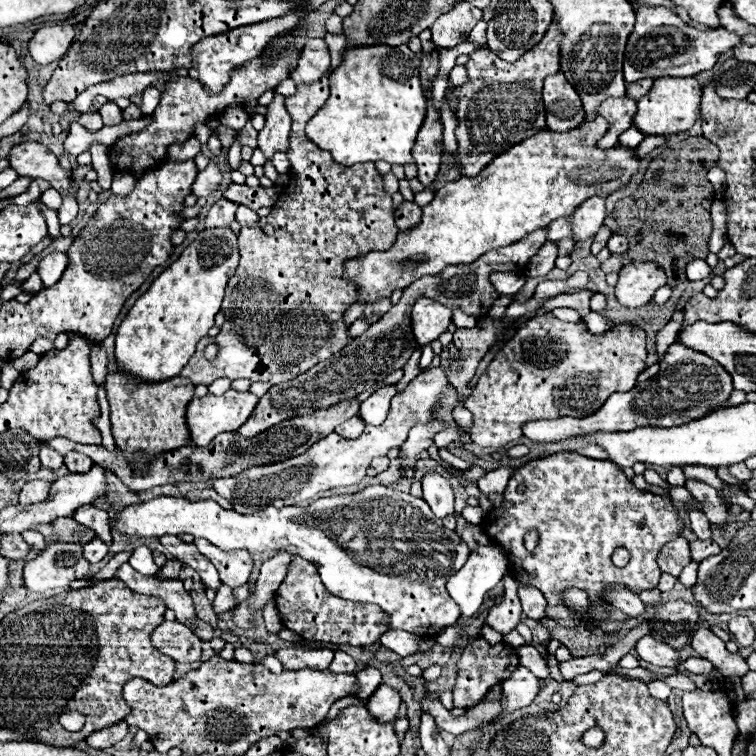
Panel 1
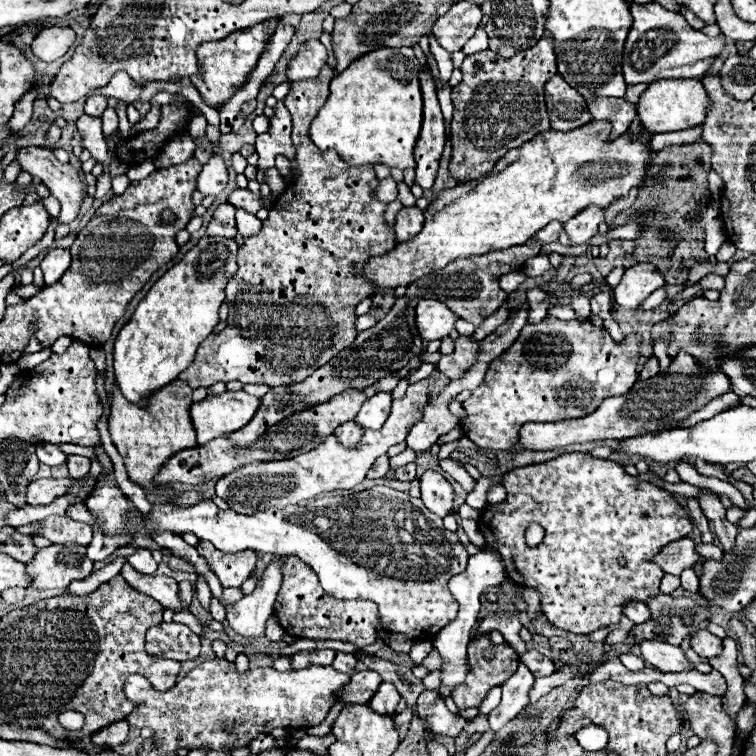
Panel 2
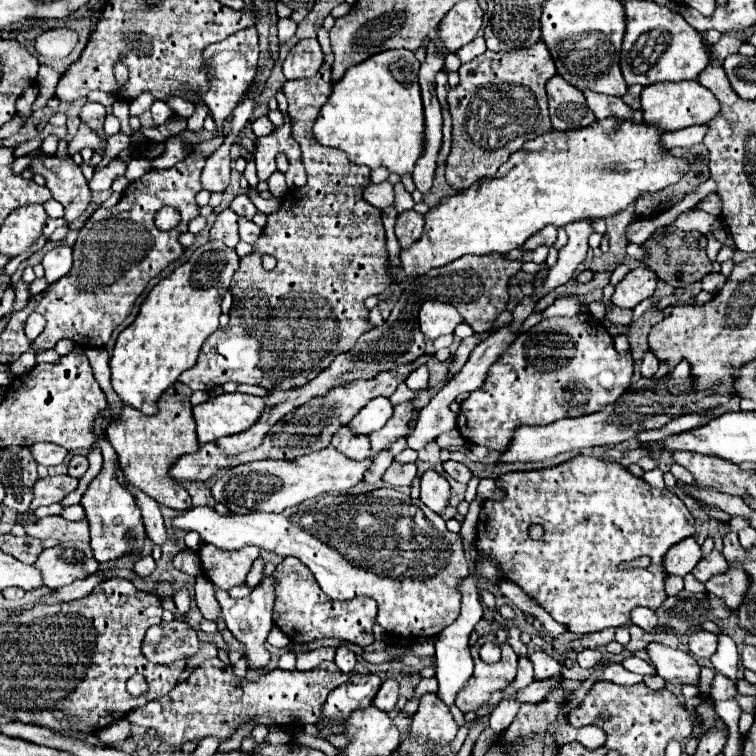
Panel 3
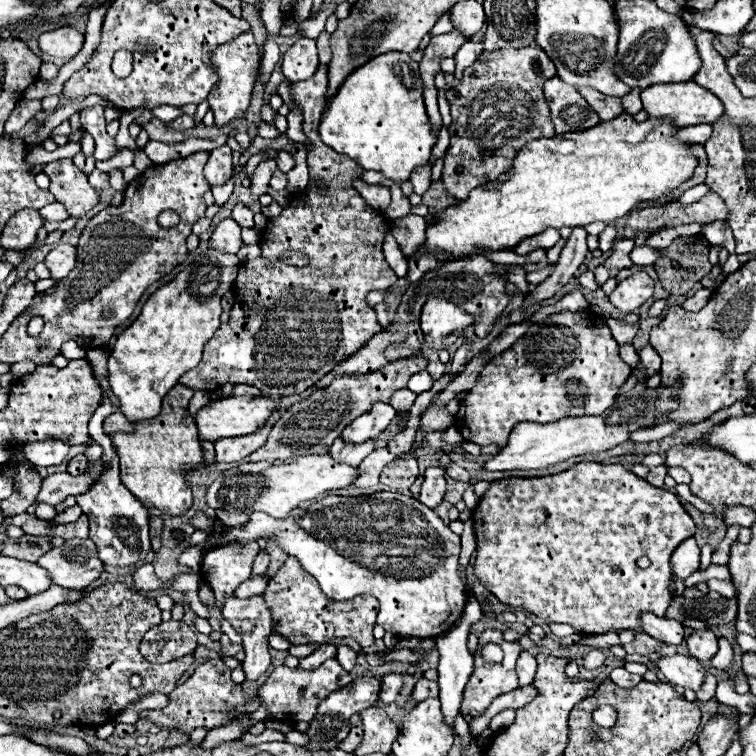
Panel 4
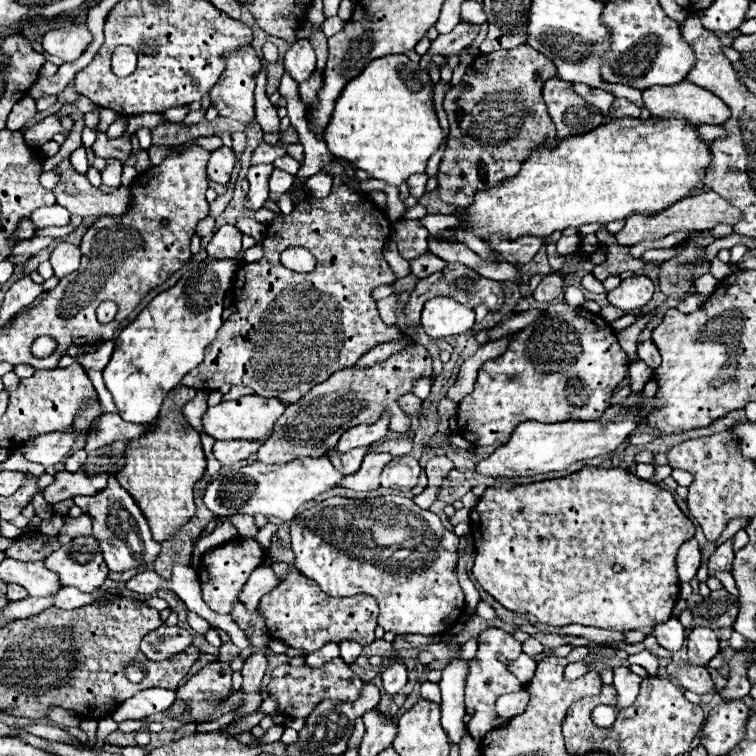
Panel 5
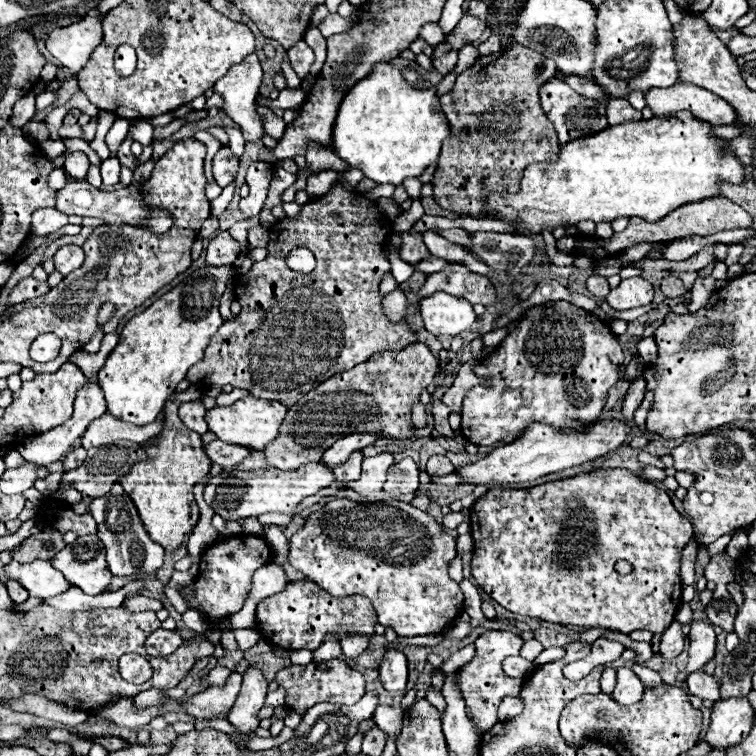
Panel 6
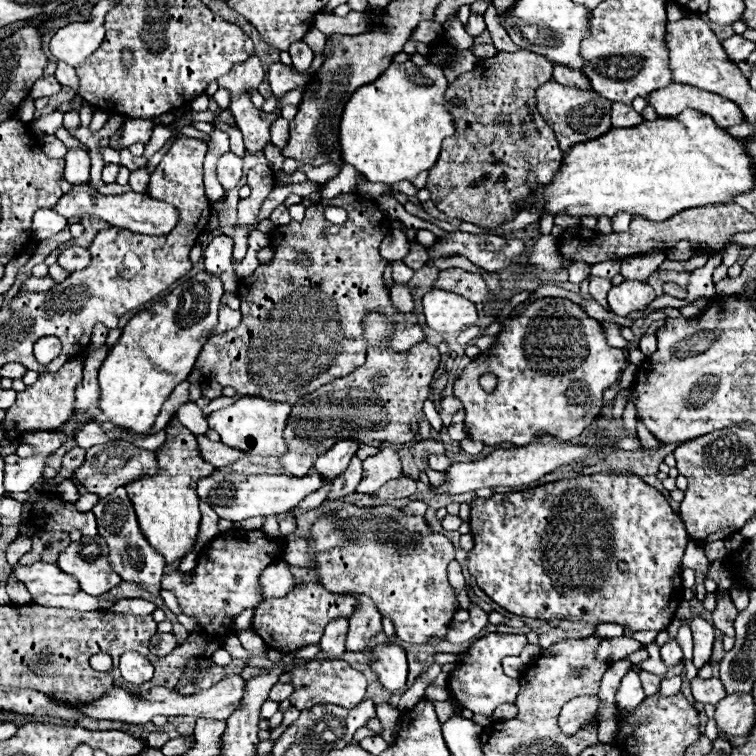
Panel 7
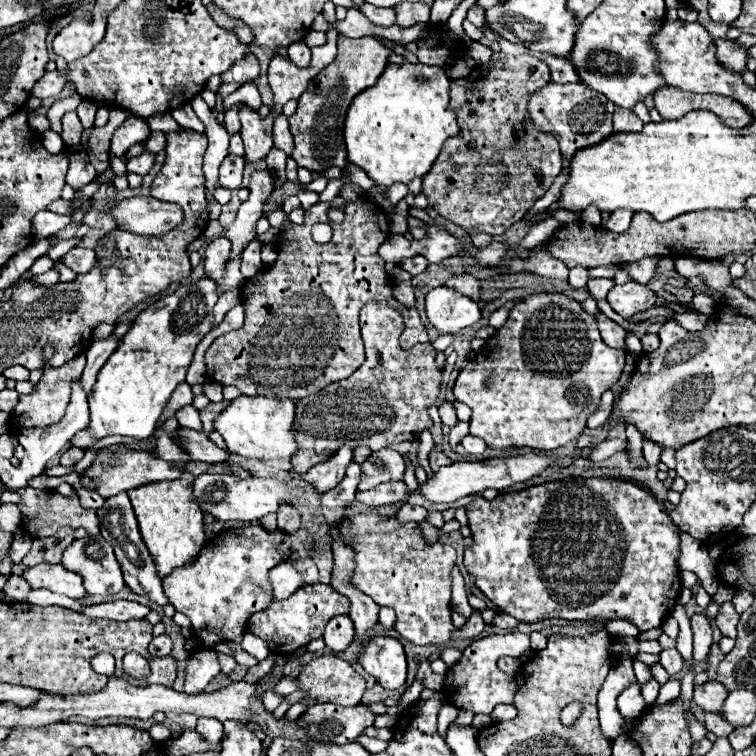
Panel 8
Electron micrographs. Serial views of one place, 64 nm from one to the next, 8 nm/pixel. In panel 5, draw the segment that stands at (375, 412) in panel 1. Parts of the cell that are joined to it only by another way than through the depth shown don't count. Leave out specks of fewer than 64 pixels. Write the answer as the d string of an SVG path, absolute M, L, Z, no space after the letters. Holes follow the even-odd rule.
M382 412L374 424L358 424L354 428L348 428L338 440L336 450L344 454L344 450L352 450L356 446L368 446L382 440L388 432L388 424L390 424L388 420L390 420L390 412Z

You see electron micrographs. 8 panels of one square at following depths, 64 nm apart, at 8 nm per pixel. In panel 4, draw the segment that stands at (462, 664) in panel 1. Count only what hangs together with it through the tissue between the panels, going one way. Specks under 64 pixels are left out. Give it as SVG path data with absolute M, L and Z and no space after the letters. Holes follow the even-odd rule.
M486 630L480 634L480 642L478 642L478 650L474 652L474 672L464 688L464 694L462 694L462 704L460 704L460 712L462 714L474 714L474 712L484 712L490 702L500 696L500 694L506 694L510 690L516 690L518 688L518 678L516 678L516 658L520 656L520 644L518 642L506 642L502 638L502 632L500 630ZM488 642L496 642L502 650L504 650L504 660L498 662L498 664L490 664L490 662L484 662L482 656L480 656L480 646L488 644Z

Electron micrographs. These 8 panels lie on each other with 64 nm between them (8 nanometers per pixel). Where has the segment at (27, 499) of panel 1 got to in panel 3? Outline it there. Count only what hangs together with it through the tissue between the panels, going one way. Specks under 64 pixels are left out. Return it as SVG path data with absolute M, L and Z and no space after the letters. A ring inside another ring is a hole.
M66 474L42 478L32 488L32 504L30 504L30 508L34 510L38 506L50 506L50 504L62 502L62 498L66 494L74 492L76 488L78 488L78 480L70 478Z

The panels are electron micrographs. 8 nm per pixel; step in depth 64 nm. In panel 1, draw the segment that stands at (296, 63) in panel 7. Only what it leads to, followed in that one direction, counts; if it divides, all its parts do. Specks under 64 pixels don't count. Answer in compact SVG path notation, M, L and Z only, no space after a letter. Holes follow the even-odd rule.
M308 38L298 68L292 72L296 84L318 82L330 70L330 52L324 38Z

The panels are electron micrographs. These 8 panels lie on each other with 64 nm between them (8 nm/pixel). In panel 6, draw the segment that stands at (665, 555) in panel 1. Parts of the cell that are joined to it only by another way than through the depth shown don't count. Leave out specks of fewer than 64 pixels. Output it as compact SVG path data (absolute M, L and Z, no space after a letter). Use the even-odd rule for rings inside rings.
M690 540L684 550L682 550L682 560L680 560L680 578L684 585L695 583L696 552L698 544L696 540Z

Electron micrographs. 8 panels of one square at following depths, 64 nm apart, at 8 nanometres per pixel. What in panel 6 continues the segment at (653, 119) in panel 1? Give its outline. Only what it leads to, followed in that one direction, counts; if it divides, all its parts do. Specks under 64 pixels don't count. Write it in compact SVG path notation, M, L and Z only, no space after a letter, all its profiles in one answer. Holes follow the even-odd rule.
M676 82L676 86L664 90L652 88L644 94L644 98L646 106L654 112L654 116L672 116L680 110L688 110L698 120L710 124L734 122L734 112L728 102L690 82Z

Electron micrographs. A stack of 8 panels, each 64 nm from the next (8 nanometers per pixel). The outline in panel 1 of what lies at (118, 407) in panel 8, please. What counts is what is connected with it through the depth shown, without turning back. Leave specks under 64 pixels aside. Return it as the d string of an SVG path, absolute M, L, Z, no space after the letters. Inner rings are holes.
M232 228L200 230L196 240L150 284L118 326L118 368L140 380L168 380L178 376L194 354L198 340L208 336L208 330L214 326L226 282L234 274L238 258L238 242Z

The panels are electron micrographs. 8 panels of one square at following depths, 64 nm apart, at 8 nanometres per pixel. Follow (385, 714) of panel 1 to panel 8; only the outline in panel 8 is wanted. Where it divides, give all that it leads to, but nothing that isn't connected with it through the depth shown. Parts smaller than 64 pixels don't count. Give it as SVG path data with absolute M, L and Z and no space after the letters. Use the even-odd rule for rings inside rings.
M372 638L360 652L360 666L386 690L398 690L406 682L406 654L394 638Z

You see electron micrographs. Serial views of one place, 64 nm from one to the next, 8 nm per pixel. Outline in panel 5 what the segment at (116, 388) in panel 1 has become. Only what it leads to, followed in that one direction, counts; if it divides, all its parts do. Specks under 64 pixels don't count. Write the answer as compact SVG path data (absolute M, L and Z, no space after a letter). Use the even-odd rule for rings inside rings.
M186 386L170 390L154 426L140 438L128 440L124 466L120 474L116 474L118 482L132 494L132 498L136 498L136 504L148 518L152 538L156 542L164 542L174 536L174 530L186 524L196 512L192 488L206 470L206 458L200 444L200 432L196 432L186 418L182 418L184 404L194 396L196 390L188 390Z

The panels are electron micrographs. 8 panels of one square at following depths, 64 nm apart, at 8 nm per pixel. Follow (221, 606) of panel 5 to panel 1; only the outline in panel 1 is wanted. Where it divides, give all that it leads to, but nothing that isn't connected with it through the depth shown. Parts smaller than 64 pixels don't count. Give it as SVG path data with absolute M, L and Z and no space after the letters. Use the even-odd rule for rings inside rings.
M194 538L196 548L200 554L204 554L218 570L220 580L228 584L230 588L244 586L248 582L248 576L252 572L252 556L246 550L232 550L224 552L210 542L204 542L204 538Z

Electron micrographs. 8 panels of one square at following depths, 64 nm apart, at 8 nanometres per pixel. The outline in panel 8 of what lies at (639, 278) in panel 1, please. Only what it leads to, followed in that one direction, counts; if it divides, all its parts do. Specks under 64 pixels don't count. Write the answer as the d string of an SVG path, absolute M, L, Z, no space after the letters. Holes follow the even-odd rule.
M634 280L622 284L622 286L614 286L608 292L608 302L614 308L616 314L620 314L622 318L630 318L638 312L644 312L648 308L652 308L656 304L656 294L644 286L638 284Z

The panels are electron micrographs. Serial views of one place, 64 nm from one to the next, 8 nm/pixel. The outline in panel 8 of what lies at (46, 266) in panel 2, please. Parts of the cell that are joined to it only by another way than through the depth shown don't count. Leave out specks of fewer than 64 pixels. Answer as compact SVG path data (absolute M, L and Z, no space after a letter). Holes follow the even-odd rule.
M80 246L72 248L72 250L62 258L62 262L64 262L68 268L72 268L76 274L88 272L88 270L94 266L94 260L96 260L94 250L90 250L90 248L80 248Z

